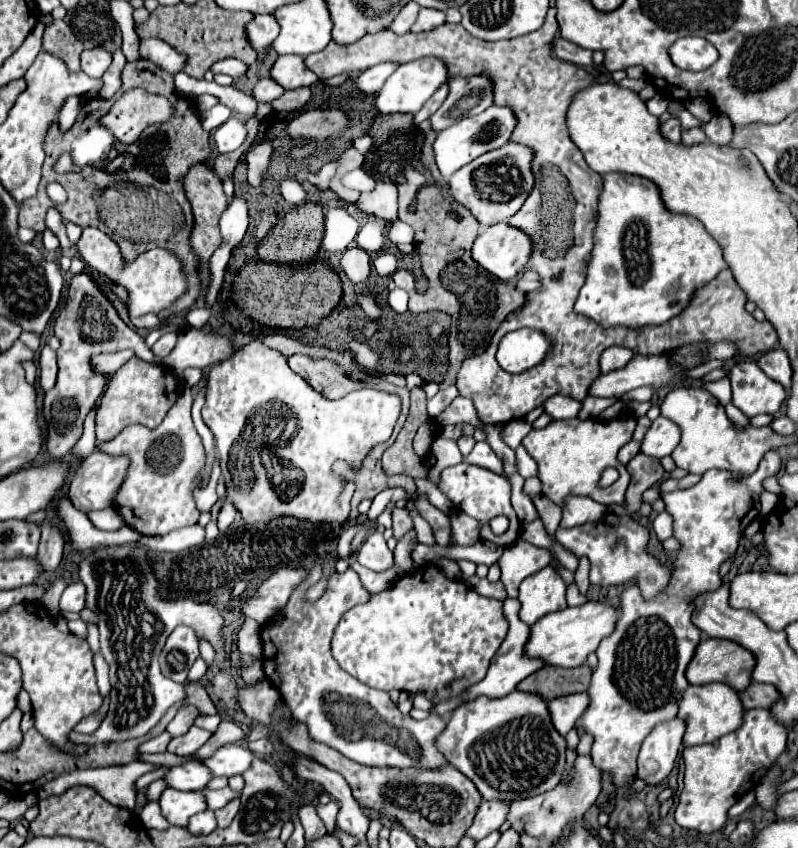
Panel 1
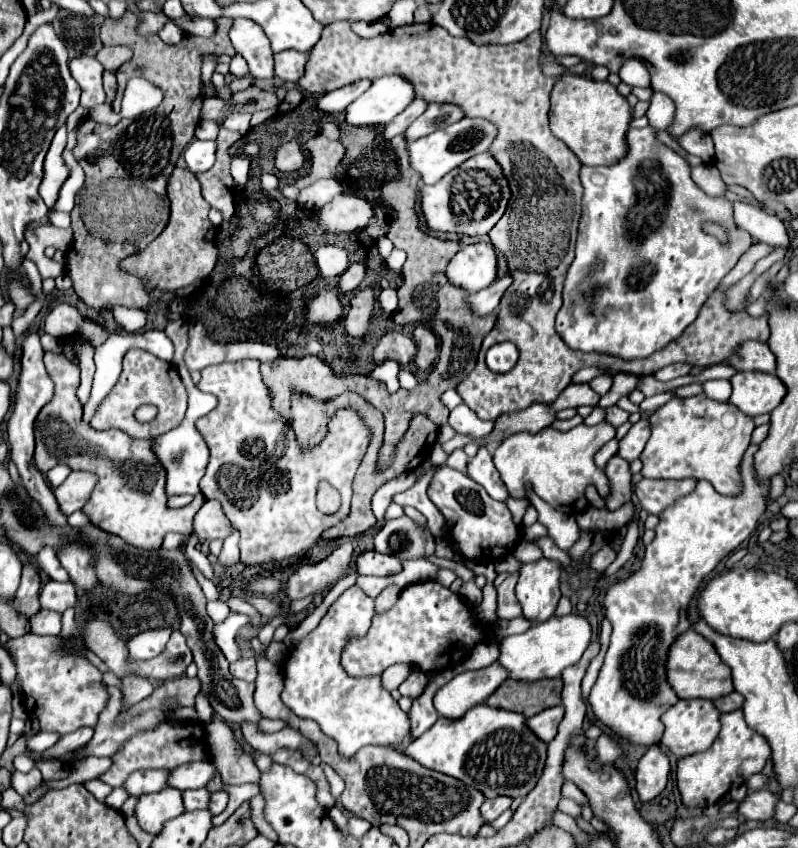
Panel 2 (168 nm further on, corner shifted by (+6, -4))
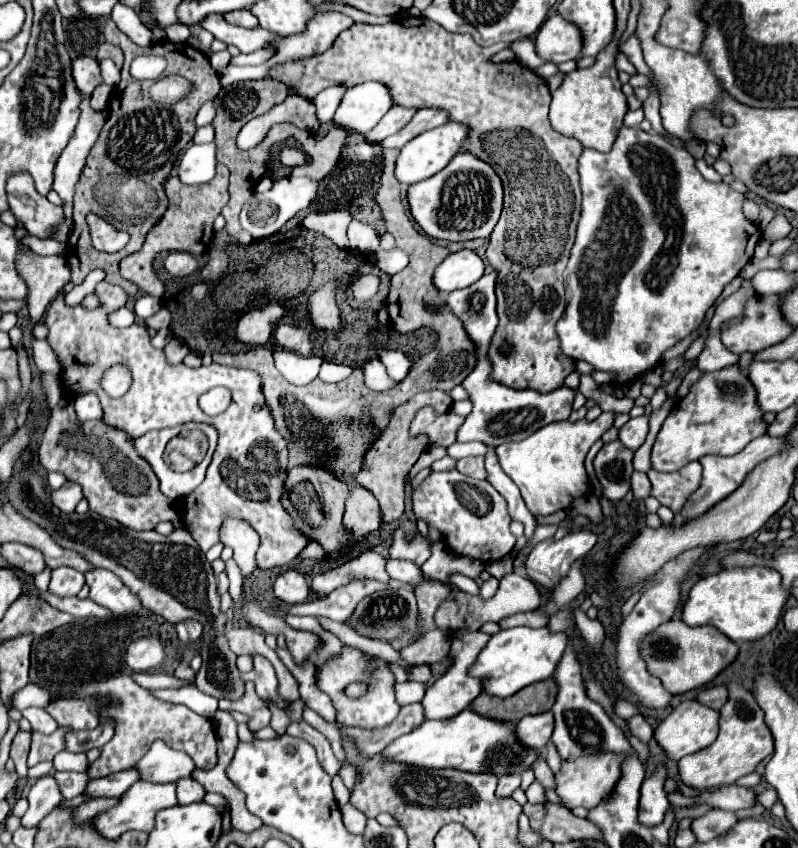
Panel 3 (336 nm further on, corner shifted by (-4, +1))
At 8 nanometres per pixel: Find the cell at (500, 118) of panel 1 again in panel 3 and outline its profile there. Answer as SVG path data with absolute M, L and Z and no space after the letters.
M448 122L444 126L438 126L438 128L432 128L420 136L416 136L414 140L410 140L398 154L396 158L396 168L394 168L394 176L400 184L416 184L420 180L426 180L430 176L434 176L436 172L440 172L450 160L452 156L460 150L462 146L462 140L466 138L466 128L462 128L462 124L454 124L454 122Z

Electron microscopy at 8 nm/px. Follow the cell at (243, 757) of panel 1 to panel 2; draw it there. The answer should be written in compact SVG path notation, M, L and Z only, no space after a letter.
M212 759L194 761L194 763L172 769L172 785L170 787L182 789L182 791L206 787L214 779L214 775L218 775L218 769Z

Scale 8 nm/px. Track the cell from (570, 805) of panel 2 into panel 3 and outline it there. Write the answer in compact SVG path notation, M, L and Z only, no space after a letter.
M541 754L539 755L539 758L534 762L532 769L538 782L540 782L546 789L554 790L555 782L553 772Z

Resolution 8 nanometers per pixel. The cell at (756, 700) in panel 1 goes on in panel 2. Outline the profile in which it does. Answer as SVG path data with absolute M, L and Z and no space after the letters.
M734 691L734 693L730 693L728 697L716 699L714 703L716 703L716 707L718 707L722 713L726 713L726 711L736 711L736 709L740 709L740 707L744 705L744 697Z

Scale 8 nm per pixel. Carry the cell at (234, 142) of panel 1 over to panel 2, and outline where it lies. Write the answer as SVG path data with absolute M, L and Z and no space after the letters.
M194 139L184 151L184 159L186 159L186 167L192 173L208 171L216 161L216 141Z

